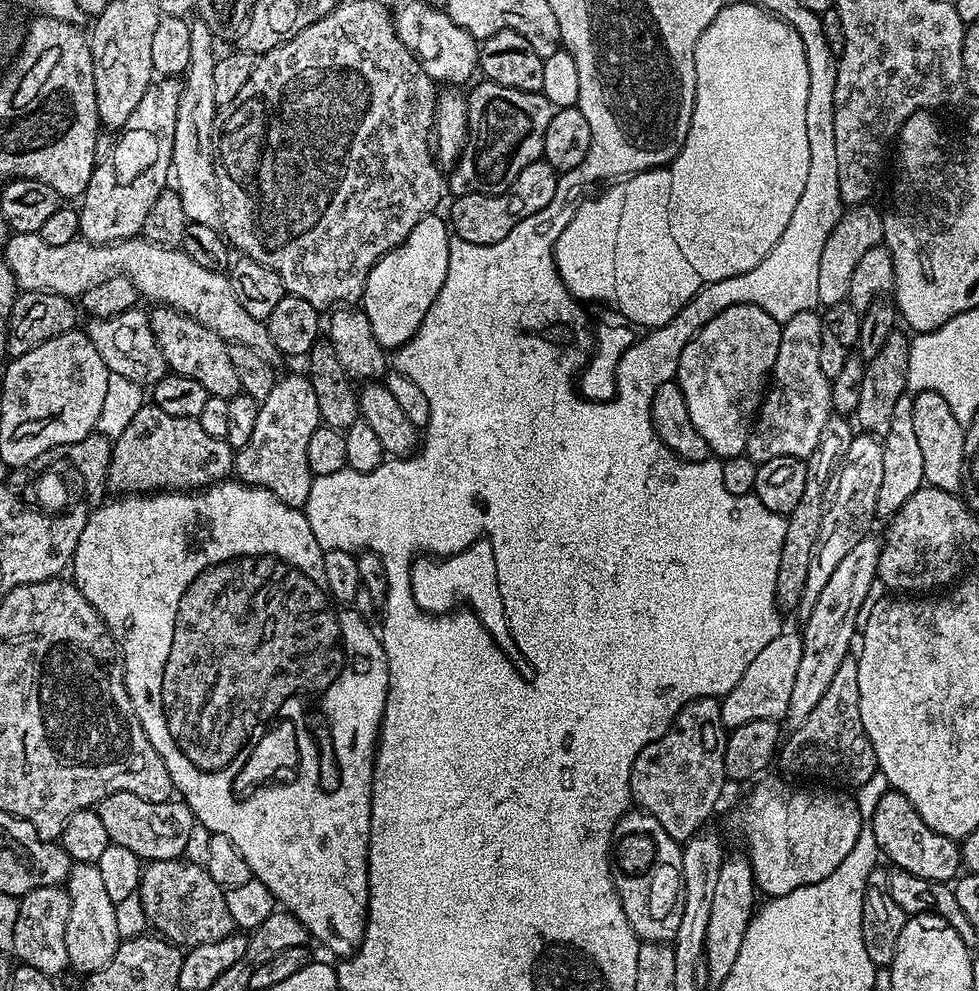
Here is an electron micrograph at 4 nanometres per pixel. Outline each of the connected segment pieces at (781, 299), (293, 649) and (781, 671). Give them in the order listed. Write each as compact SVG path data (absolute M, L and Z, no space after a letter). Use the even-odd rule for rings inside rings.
M800 24L800 28L804 28L804 38L802 40L808 40L806 66L812 64L812 81L810 81L808 101L806 102L808 141L810 142L810 174L807 175L806 187L803 188L802 196L798 200L798 206L795 207L794 214L791 214L790 222L787 223L786 230L783 230L782 236L778 238L777 244L766 254L758 266L754 266L748 273L738 274L737 277L707 284L693 298L692 303L683 308L670 323L663 324L660 328L651 329L645 335L648 336L645 340L640 340L637 344L633 343L625 350L624 356L618 360L616 366L616 390L619 395L617 395L615 401L618 404L624 404L624 416L628 416L628 420L632 420L632 416L636 416L636 420L648 420L652 415L649 405L651 405L653 395L659 393L660 387L669 383L675 377L678 362L682 358L682 350L686 346L686 342L693 340L696 333L704 327L704 324L710 322L718 314L722 314L722 310L726 310L735 304L753 304L762 310L766 310L766 314L770 314L775 320L786 322L790 318L794 318L794 314L811 312L820 304L820 299L818 298L818 262L822 262L822 250L826 247L826 238L830 238L834 226L838 226L842 215L840 187L836 184L836 164L831 125L831 97L834 73L830 66L833 62L833 57L826 38L820 40L820 36L816 36L816 24ZM629 402L634 402L636 406L636 408L632 408L632 412L628 412Z
M228 483L219 485L220 493L216 500L197 499L196 509L204 512L204 530L210 532L214 524L224 520L224 512L232 512L232 520L224 520L224 536L232 536L232 544L240 544L240 552L288 552L288 560L224 560L224 552L232 552L232 544L208 544L208 552L216 552L216 560L192 560L192 576L184 576L184 584L190 584L192 590L182 590L176 600L172 636L160 676L160 694L168 694L168 712L162 717L162 722L170 722L169 728L176 728L170 738L178 738L177 749L184 744L192 744L192 757L187 763L192 765L195 760L200 760L195 769L197 773L216 768L216 776L224 776L224 792L194 792L195 803L192 802L190 807L195 819L203 822L209 832L226 834L226 838L234 842L242 858L246 858L246 866L250 866L253 877L268 885L273 901L296 916L313 941L321 940L330 951L348 958L363 944L368 930L372 772L380 721L384 714L382 702L388 699L388 659L381 637L372 633L371 626L364 621L367 619L355 610L348 610L343 624L336 617L337 609L327 591L318 583L317 575L315 578L310 573L323 573L324 552L316 547L316 539L308 531L307 518L301 509L285 508L273 492L236 492L235 486Z
M781 632L762 648L761 653L754 656L739 684L721 699L720 717L725 729L747 727L757 723L756 720L779 721L785 717L804 646L799 633Z

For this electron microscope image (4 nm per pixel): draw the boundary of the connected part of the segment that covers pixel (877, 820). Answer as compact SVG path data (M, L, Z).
M887 790L880 796L872 812L870 826L874 830L876 847L893 861L895 867L906 870L923 880L951 881L951 876L962 868L962 852L957 841L949 836L940 836L914 810L914 806L898 791Z

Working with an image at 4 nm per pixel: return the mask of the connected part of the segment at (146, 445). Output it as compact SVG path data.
M148 402L134 414L130 426L115 437L112 445L112 461L109 462L107 483L116 487L120 494L152 494L157 490L196 490L206 484L219 485L224 476L232 468L234 449L227 439L210 438L206 430L202 430L199 419L190 416L166 414L166 410L158 410L156 405Z

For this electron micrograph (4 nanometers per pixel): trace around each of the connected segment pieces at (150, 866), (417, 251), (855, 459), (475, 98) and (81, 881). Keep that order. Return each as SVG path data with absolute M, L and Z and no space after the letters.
M184 858L145 863L138 893L147 923L152 928L156 927L156 932L165 941L181 949L189 950L204 943L218 942L234 932L230 909L226 907L225 889L210 878L207 867Z
M428 223L416 224L410 236L381 256L364 284L362 310L372 321L374 339L379 340L385 350L395 349L398 342L412 339L436 300L437 291L442 290L446 278L442 266L442 234L445 229Z
M860 432L853 435L847 454L843 457L841 466L837 469L835 478L836 494L827 499L824 507L822 526L816 539L814 551L810 556L810 565L806 576L806 586L803 587L802 598L796 615L799 621L805 622L812 616L812 610L824 586L830 580L840 560L867 537L867 532L877 515L878 489L882 486L884 457L883 443L871 433Z
M483 82L466 100L466 119L468 138L463 152L460 153L450 175L446 188L453 197L466 194L486 194L497 196L505 192L530 166L530 162L541 159L544 155L546 126L550 126L553 106L539 92L523 92L507 88L501 84Z
M73 863L72 877L66 883L66 891L72 898L70 918L66 922L66 950L69 965L81 968L84 974L91 974L105 968L114 958L122 941L118 932L116 903L106 894L102 874L95 864Z

